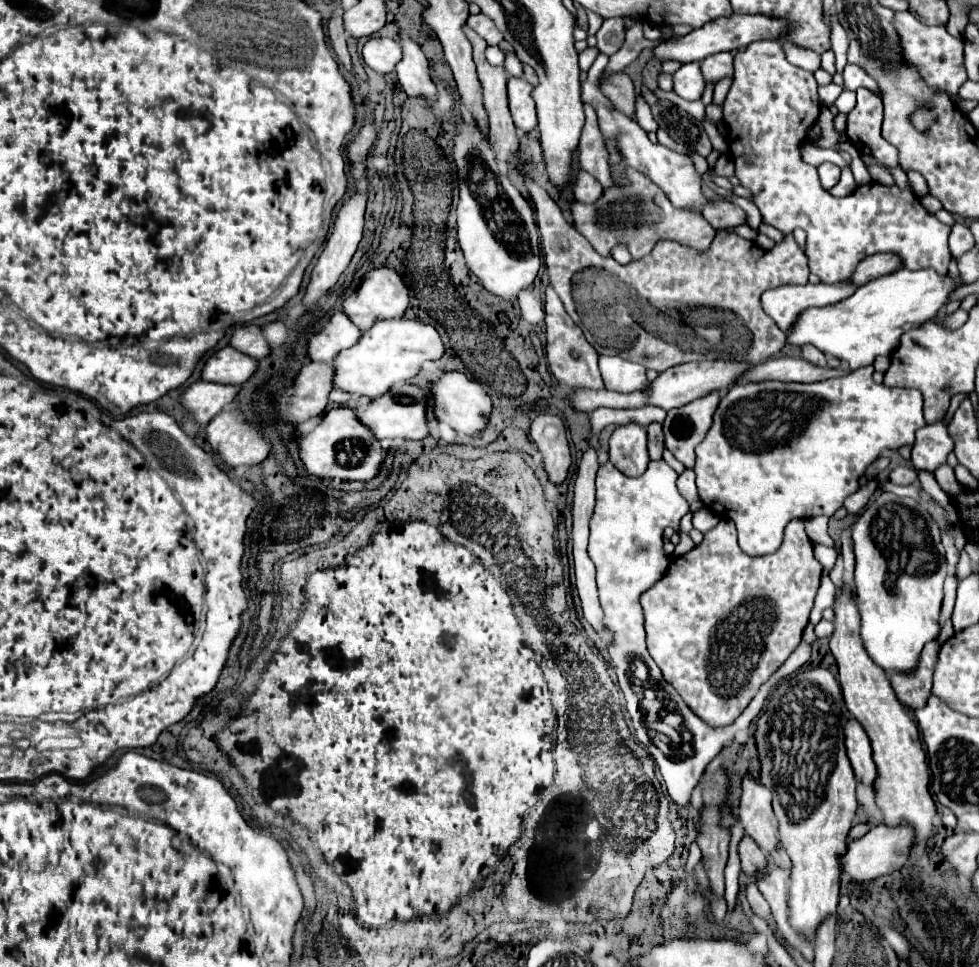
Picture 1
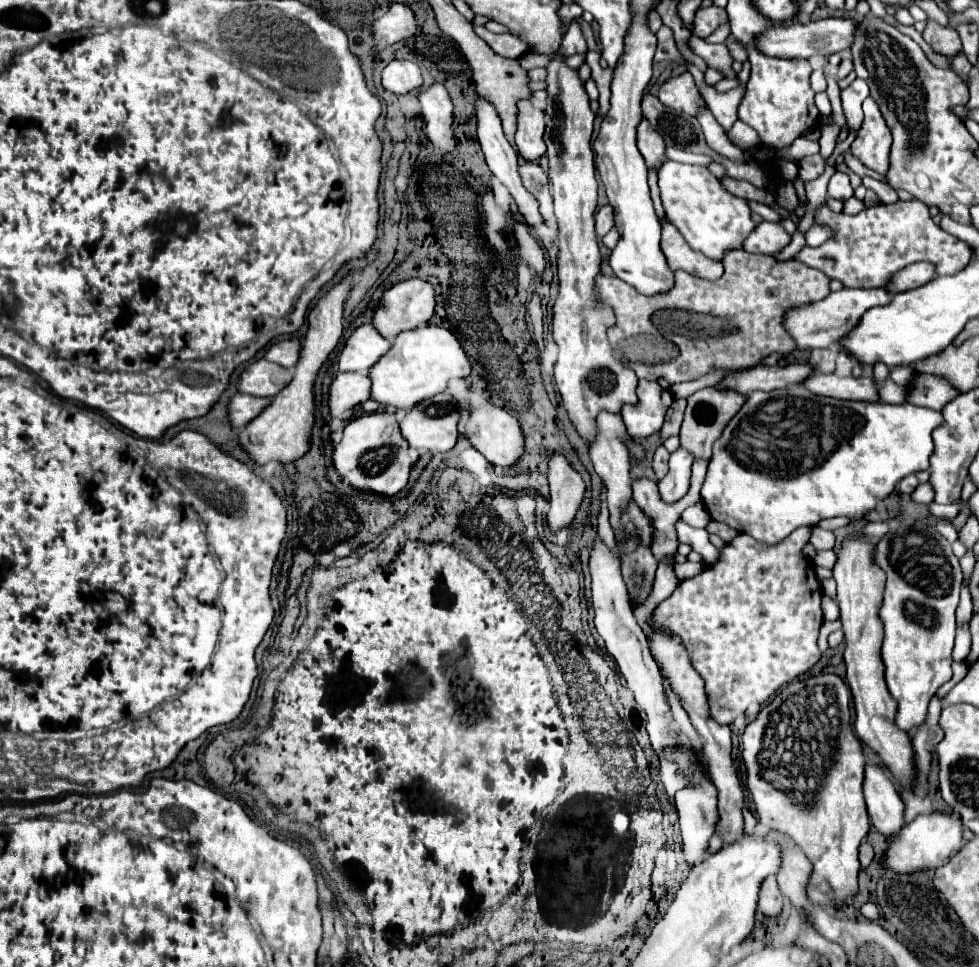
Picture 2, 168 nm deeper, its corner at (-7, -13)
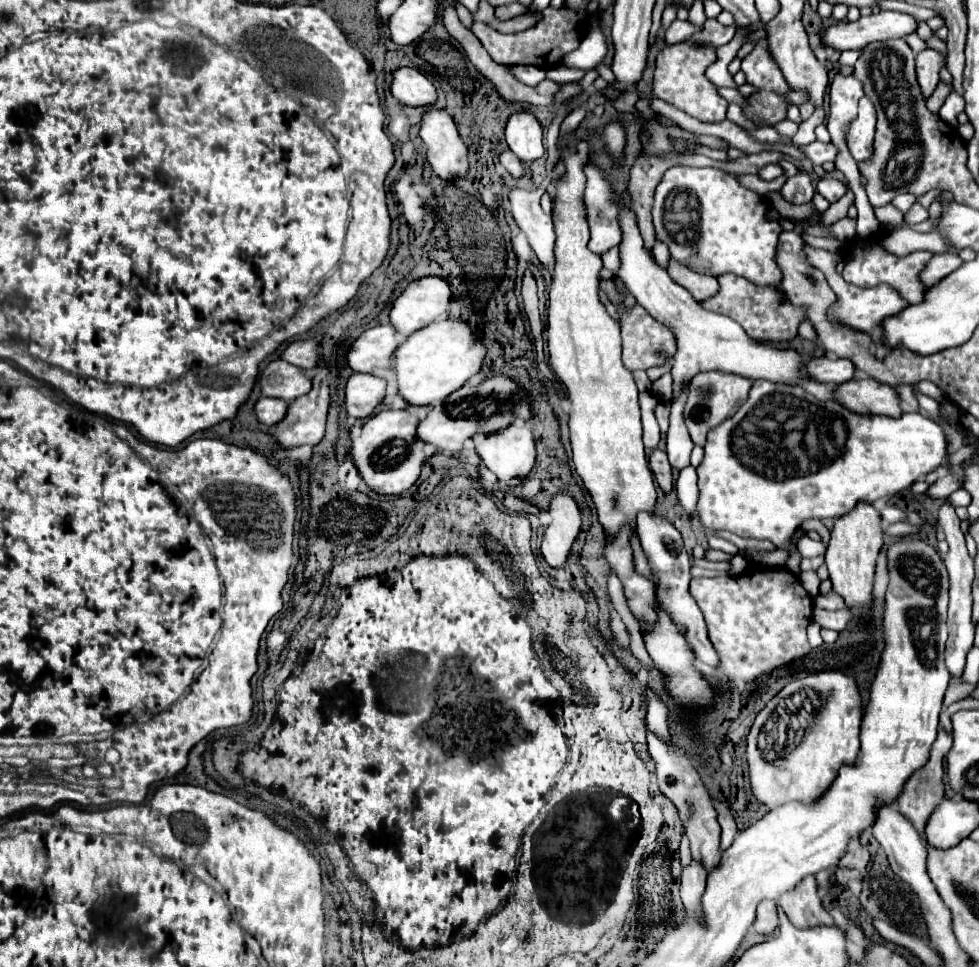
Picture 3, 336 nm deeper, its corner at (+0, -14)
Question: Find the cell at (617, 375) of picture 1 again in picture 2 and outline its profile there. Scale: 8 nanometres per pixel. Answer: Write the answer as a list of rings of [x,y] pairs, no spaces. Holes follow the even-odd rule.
[[[642,379],[636,389],[638,403],[622,405],[622,419],[630,435],[648,437],[660,431],[664,413],[672,403],[672,393],[664,391],[656,381]]]

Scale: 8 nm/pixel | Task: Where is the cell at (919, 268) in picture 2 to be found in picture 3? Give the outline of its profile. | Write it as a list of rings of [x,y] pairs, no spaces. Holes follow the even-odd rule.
[[[941,252],[931,258],[931,262],[925,266],[925,272],[921,272],[921,280],[929,286],[935,286],[939,280],[955,272],[963,260],[959,258],[957,252]]]

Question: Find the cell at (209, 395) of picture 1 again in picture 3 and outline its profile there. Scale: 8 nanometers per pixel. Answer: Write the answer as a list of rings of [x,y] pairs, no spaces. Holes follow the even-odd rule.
[[[263,396],[263,398],[257,400],[255,414],[257,414],[259,422],[263,422],[267,426],[275,426],[275,424],[279,424],[285,418],[287,406],[289,404],[285,400],[281,400],[281,398],[267,398],[267,396]]]

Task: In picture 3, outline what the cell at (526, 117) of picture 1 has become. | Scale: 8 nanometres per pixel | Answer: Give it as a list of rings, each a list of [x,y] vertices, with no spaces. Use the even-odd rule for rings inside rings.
[[[517,112],[509,118],[505,140],[511,152],[523,162],[531,164],[545,154],[543,132],[537,118],[529,112]]]

